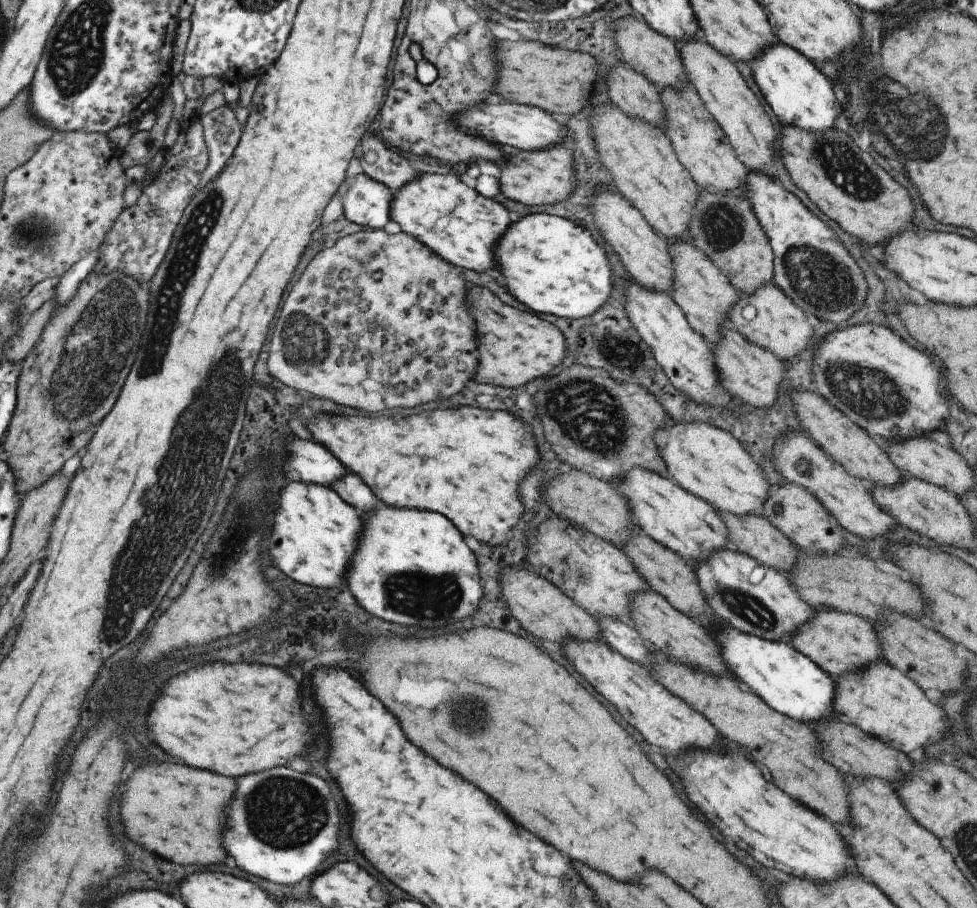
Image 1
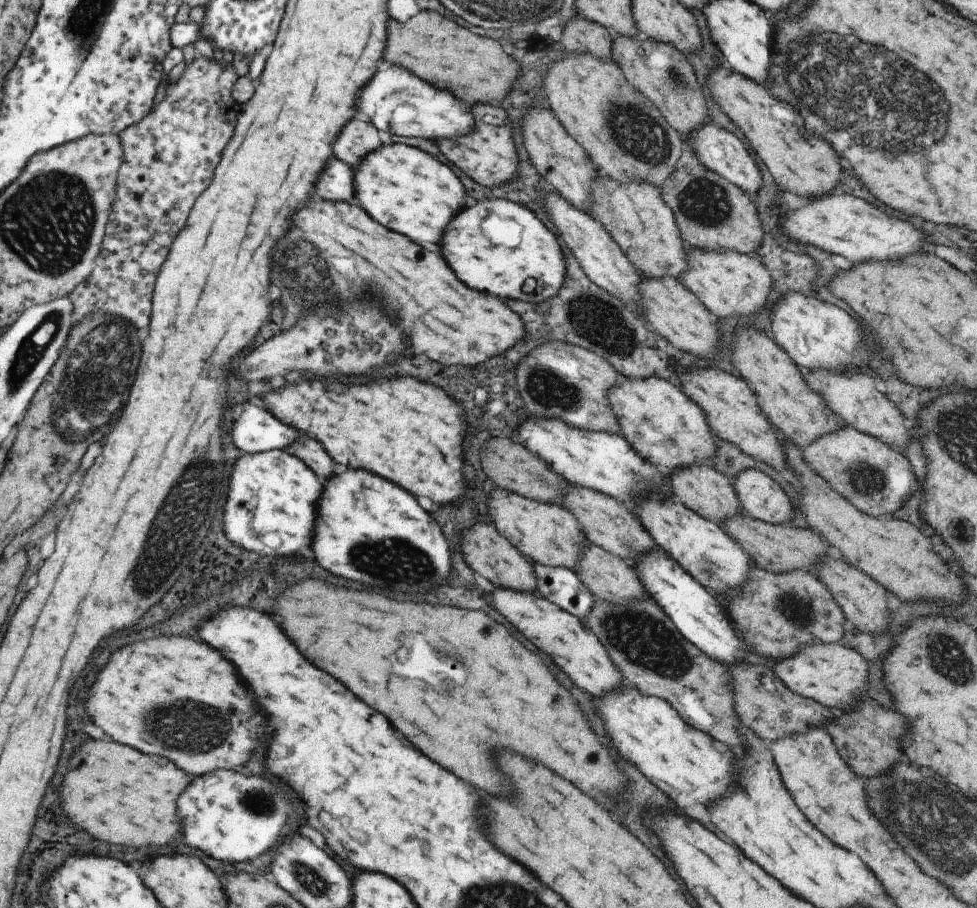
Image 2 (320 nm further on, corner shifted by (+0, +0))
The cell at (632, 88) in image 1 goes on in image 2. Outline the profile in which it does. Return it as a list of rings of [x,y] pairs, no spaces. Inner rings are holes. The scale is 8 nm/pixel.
[[[579,13],[563,24],[560,44],[565,53],[587,53],[600,59],[611,59],[613,33],[610,30]]]

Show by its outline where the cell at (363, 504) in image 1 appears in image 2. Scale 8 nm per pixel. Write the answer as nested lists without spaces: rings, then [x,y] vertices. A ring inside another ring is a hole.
[[[299,433],[289,446],[284,446],[282,449],[304,462],[319,480],[325,480],[333,474],[331,458],[315,440],[311,440],[311,436]]]

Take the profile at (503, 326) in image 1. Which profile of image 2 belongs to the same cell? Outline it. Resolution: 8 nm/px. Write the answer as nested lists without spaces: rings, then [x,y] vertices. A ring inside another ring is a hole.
[[[309,198],[309,202],[305,202],[305,206],[293,214],[291,218],[291,226],[289,230],[285,232],[285,238],[281,238],[273,250],[271,250],[271,272],[269,272],[269,280],[273,286],[279,288],[279,294],[281,294],[281,304],[285,310],[291,310],[291,312],[297,312],[297,315],[305,315],[306,312],[313,312],[313,314],[319,314],[321,318],[325,316],[333,315],[335,308],[339,307],[346,301],[351,301],[351,294],[359,294],[359,292],[365,293],[369,290],[370,296],[381,298],[384,310],[389,315],[394,315],[397,318],[397,325],[402,330],[405,338],[405,345],[413,352],[413,355],[419,355],[429,358],[435,362],[440,362],[442,365],[465,365],[470,367],[478,365],[479,363],[488,362],[492,356],[503,353],[507,348],[521,340],[524,336],[524,326],[521,319],[517,314],[510,310],[500,298],[493,298],[493,295],[477,292],[465,286],[456,276],[455,273],[449,268],[449,265],[441,258],[439,253],[427,252],[420,245],[415,244],[409,238],[404,237],[398,232],[389,230],[379,223],[376,223],[361,207],[359,208],[356,201],[352,202],[329,202],[329,200],[313,200]]]

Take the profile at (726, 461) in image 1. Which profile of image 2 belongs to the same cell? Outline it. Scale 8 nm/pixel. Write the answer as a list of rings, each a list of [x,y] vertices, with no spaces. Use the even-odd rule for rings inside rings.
[[[617,376],[615,385],[611,385],[606,392],[619,435],[657,471],[669,475],[673,469],[693,463],[707,464],[715,452],[715,442],[703,411],[675,384],[657,377],[634,379]]]

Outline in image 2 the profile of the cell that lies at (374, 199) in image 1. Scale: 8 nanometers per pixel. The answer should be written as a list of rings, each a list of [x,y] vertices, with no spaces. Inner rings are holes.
[[[329,158],[329,162],[325,162],[325,170],[321,170],[321,174],[317,176],[313,192],[325,200],[352,202],[354,201],[352,178],[353,173],[349,166],[335,158]]]

